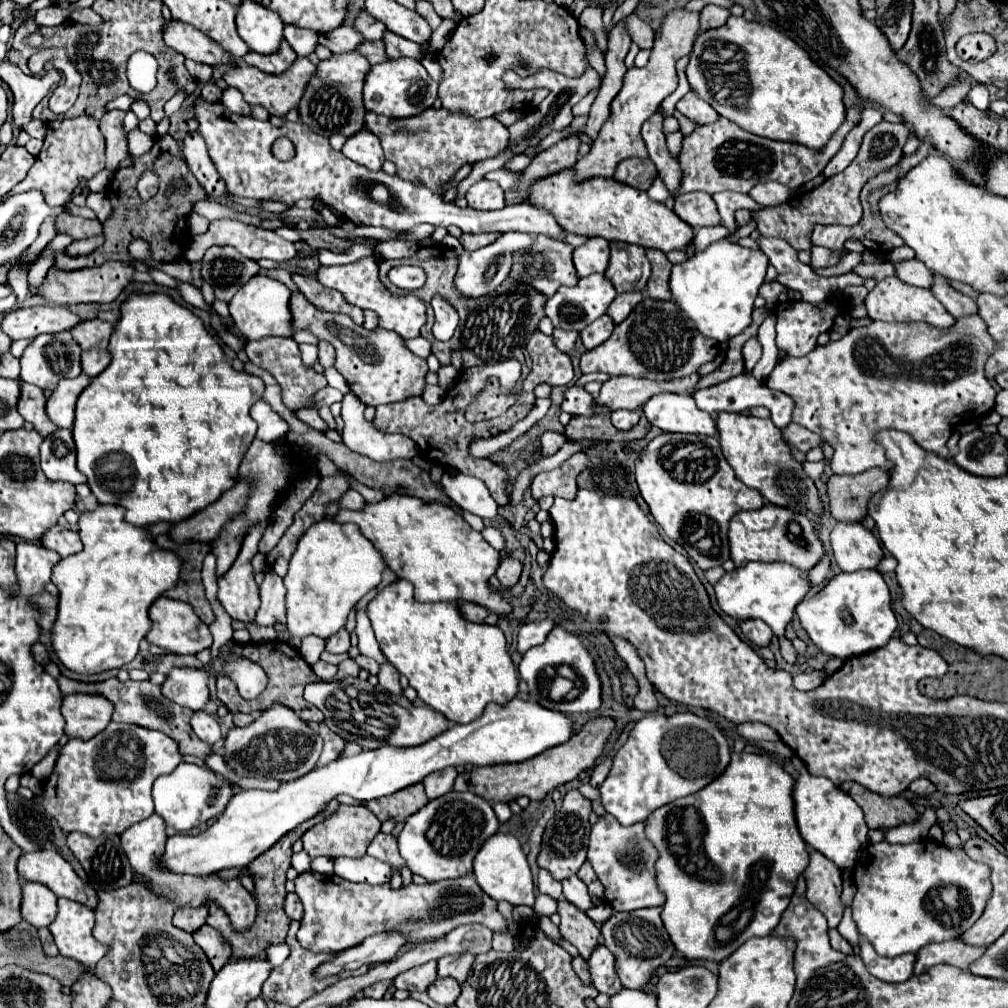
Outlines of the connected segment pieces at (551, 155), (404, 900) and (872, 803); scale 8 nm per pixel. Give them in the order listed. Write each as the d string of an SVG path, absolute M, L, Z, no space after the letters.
M570 134L570 136L562 138L560 142L556 142L554 146L550 146L548 150L534 156L532 164L524 170L518 188L510 190L506 194L506 204L524 202L524 196L526 196L532 180L538 180L538 178L544 178L552 172L560 172L568 166L574 166L576 160L578 160L578 146L580 146L580 136Z
M314 872L300 874L294 882L296 894L304 904L298 942L312 952L340 952L378 932L400 932L408 938L408 944L418 944L422 940L442 938L456 926L470 922L480 922L494 932L508 930L514 936L518 934L518 924L508 924L498 914L496 902L472 876L428 884L410 882L398 890L390 888L388 882L378 886L354 884L338 878L336 874L322 876Z
M844 782L840 788L860 804L868 828L892 828L920 820L918 810L902 796L878 796L876 792L870 792L856 782Z

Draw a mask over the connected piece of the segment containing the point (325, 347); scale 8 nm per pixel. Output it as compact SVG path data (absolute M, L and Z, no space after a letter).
M320 342L320 344L318 344L318 348L320 348L320 364L322 364L324 368L334 366L334 362L336 362L334 346L332 346L330 342Z

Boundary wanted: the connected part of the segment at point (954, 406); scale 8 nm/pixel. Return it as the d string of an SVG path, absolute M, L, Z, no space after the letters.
M980 314L958 318L954 326L946 330L934 328L926 322L912 324L872 320L872 324L868 326L852 328L842 340L828 342L826 346L816 346L816 350L802 358L790 356L778 362L766 378L766 386L794 398L796 408L792 414L792 422L818 434L822 440L826 440L826 444L834 448L834 456L830 460L832 472L860 474L876 466L886 470L890 464L884 458L884 450L874 442L874 432L880 428L908 432L924 450L932 450L942 458L950 458L950 452L944 444L952 432L952 426L970 418L982 418L994 408L996 390L984 376L984 364L994 350L996 340L988 334L988 328Z

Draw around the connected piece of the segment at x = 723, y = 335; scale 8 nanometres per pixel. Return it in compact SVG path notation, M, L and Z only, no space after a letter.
M718 240L706 250L694 254L682 264L672 266L670 292L674 304L696 324L696 330L716 342L730 340L740 334L752 322L754 298L760 284L764 282L768 268L768 258L762 252L754 252L732 244L728 240Z

